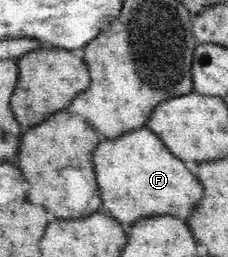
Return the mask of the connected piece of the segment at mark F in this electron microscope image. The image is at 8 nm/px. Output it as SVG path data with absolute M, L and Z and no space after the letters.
M138 128L115 138L101 137L93 151L93 166L100 188L101 209L106 208L120 224L129 227L137 219L172 215L187 221L204 188L183 160L176 157L150 129Z

